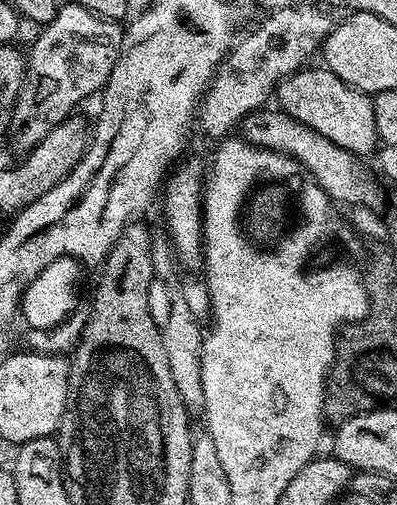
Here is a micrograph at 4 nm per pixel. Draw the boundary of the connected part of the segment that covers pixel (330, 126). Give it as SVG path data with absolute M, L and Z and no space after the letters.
M324 65L307 66L287 75L276 88L277 106L308 129L322 134L340 149L348 150L355 157L373 156L380 146L376 133L376 115L373 98L365 91L349 87Z

